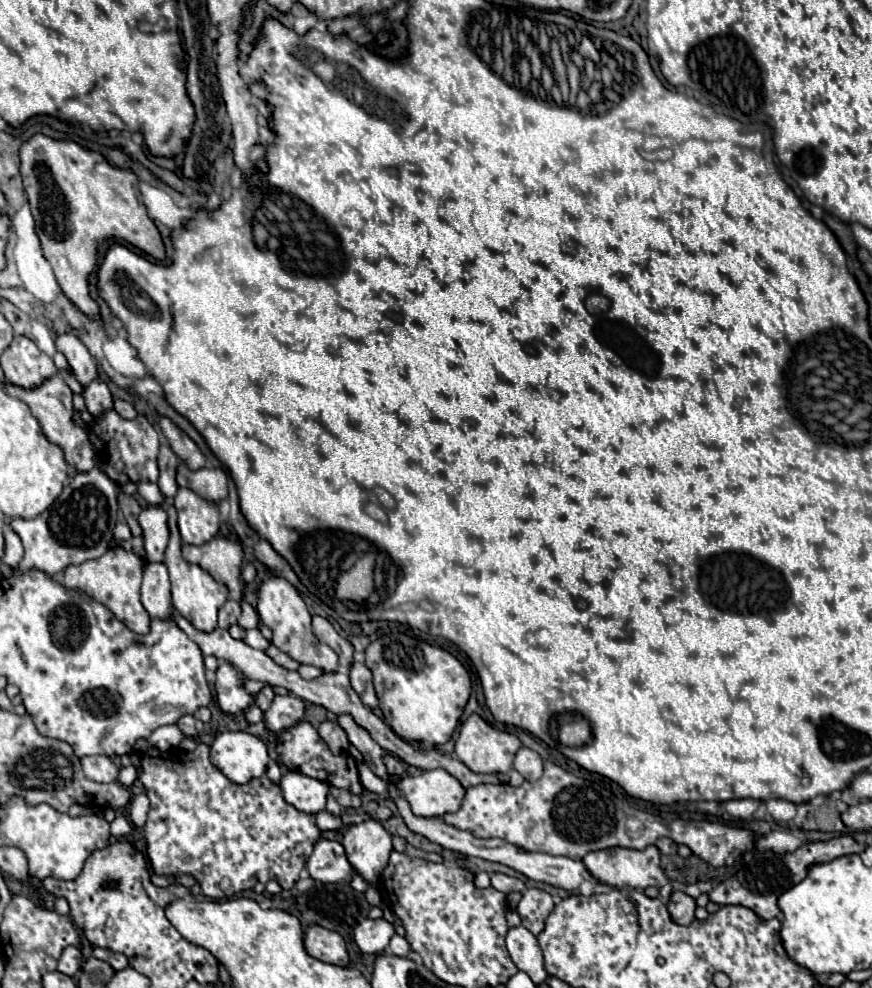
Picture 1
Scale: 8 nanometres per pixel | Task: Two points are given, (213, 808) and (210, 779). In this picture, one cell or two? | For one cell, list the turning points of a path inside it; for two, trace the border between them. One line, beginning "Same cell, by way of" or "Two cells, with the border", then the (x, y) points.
Same cell, by way of (214, 794)

